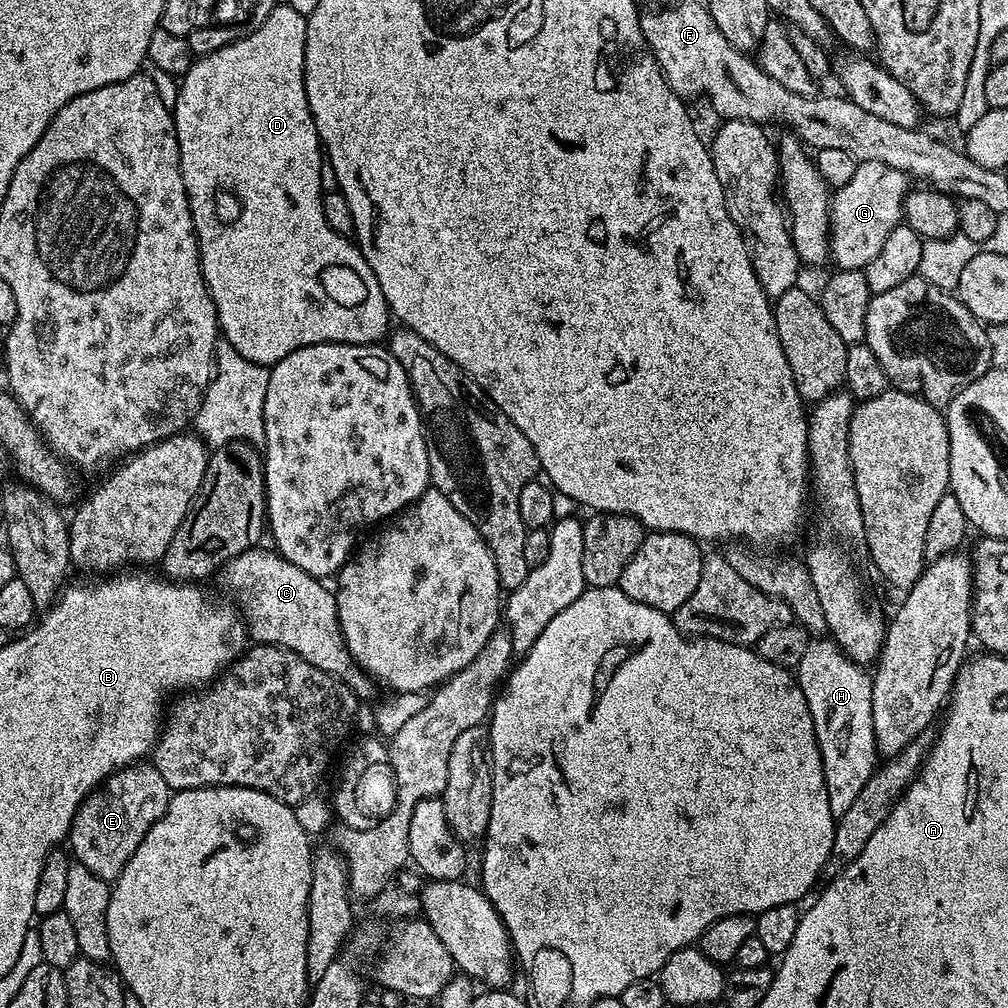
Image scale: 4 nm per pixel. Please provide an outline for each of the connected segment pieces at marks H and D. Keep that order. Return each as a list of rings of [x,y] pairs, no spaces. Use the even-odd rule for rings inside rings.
[[[816,638],[809,642],[794,675],[802,694],[806,694],[806,706],[810,706],[814,718],[814,734],[826,778],[826,798],[830,798],[832,815],[838,818],[850,810],[856,792],[866,786],[878,767],[872,717],[872,678],[861,665],[849,660],[831,638]]]
[[[277,3],[276,7],[270,10],[266,22],[262,22],[262,26],[252,28],[249,36],[248,33],[241,35],[239,40],[230,42],[230,46],[214,50],[214,54],[193,59],[188,71],[179,81],[174,109],[182,182],[186,186],[192,221],[196,227],[200,269],[208,287],[208,296],[216,307],[220,336],[228,340],[242,358],[267,366],[274,365],[286,358],[286,354],[311,344],[380,344],[390,331],[388,303],[382,294],[382,286],[378,286],[378,278],[374,278],[374,270],[370,270],[359,247],[349,237],[339,236],[334,230],[330,230],[330,222],[326,222],[326,214],[322,214],[322,145],[318,130],[314,126],[314,118],[310,114],[304,85],[307,25],[308,18],[298,14],[292,3]]]

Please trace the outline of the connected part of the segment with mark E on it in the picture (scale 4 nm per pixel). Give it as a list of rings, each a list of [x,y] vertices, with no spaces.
[[[137,762],[126,768],[117,768],[80,803],[72,819],[66,844],[75,863],[86,866],[86,870],[90,870],[90,874],[98,874],[98,878],[115,882],[134,850],[138,850],[142,838],[146,838],[150,826],[166,814],[169,799],[170,789],[151,762]]]

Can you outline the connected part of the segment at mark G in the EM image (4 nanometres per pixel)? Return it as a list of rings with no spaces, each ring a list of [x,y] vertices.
[[[882,162],[857,163],[850,182],[831,193],[828,206],[828,251],[840,270],[863,270],[890,238],[890,230],[904,218],[904,197],[910,191],[909,177]]]

